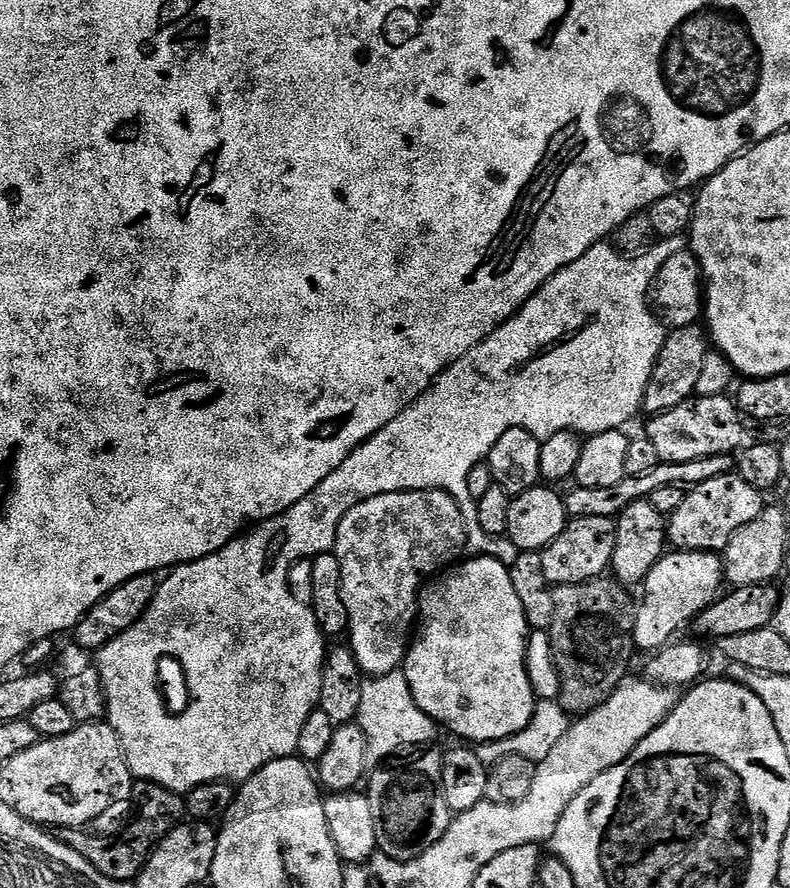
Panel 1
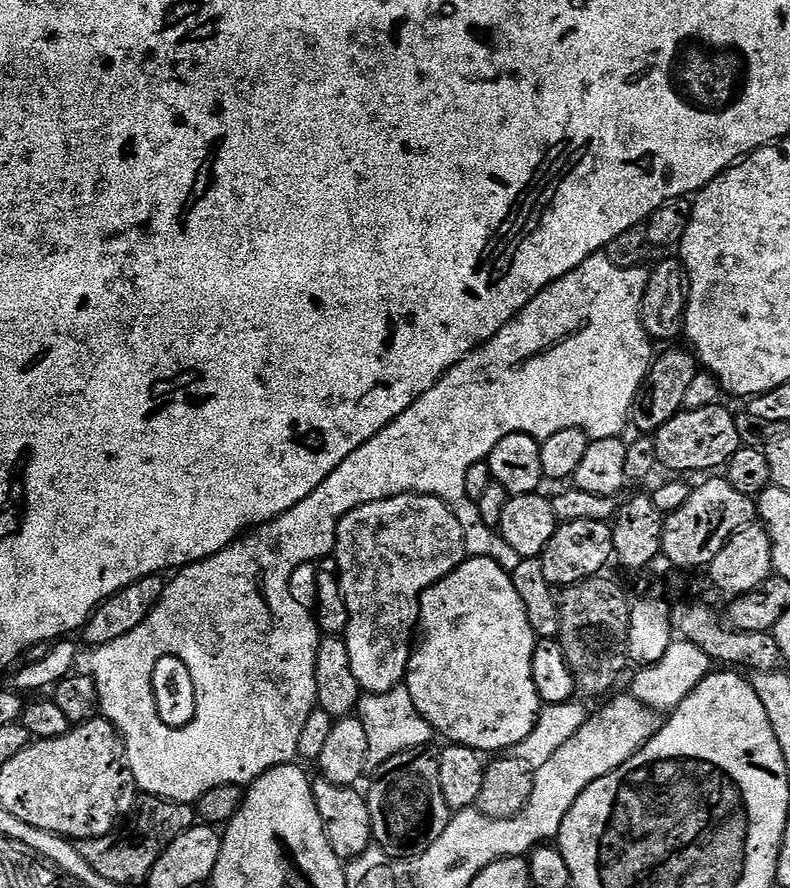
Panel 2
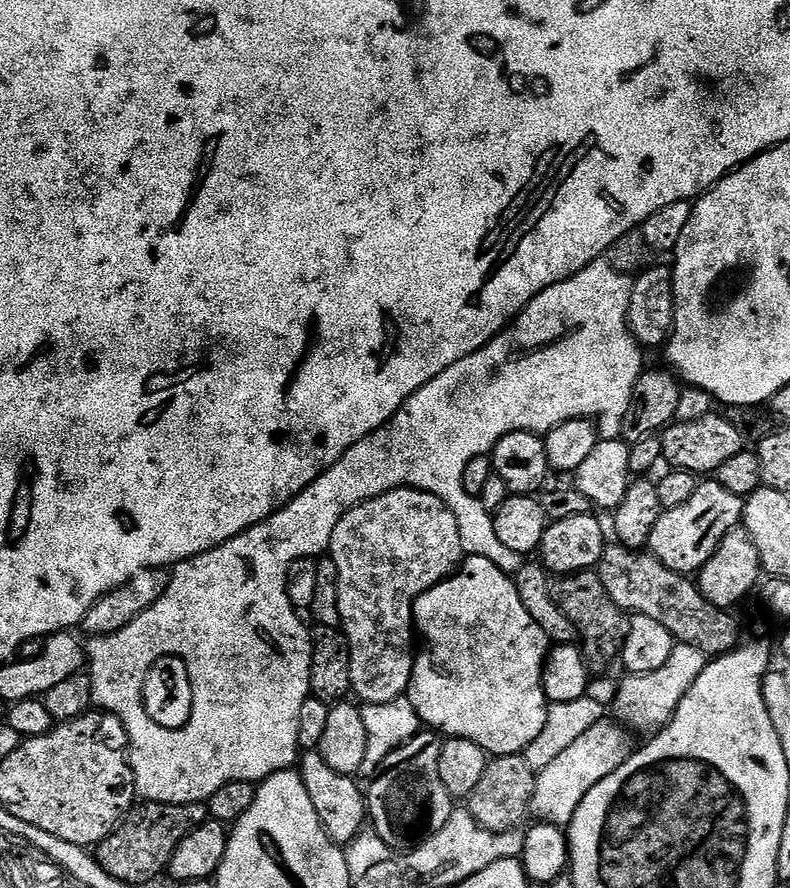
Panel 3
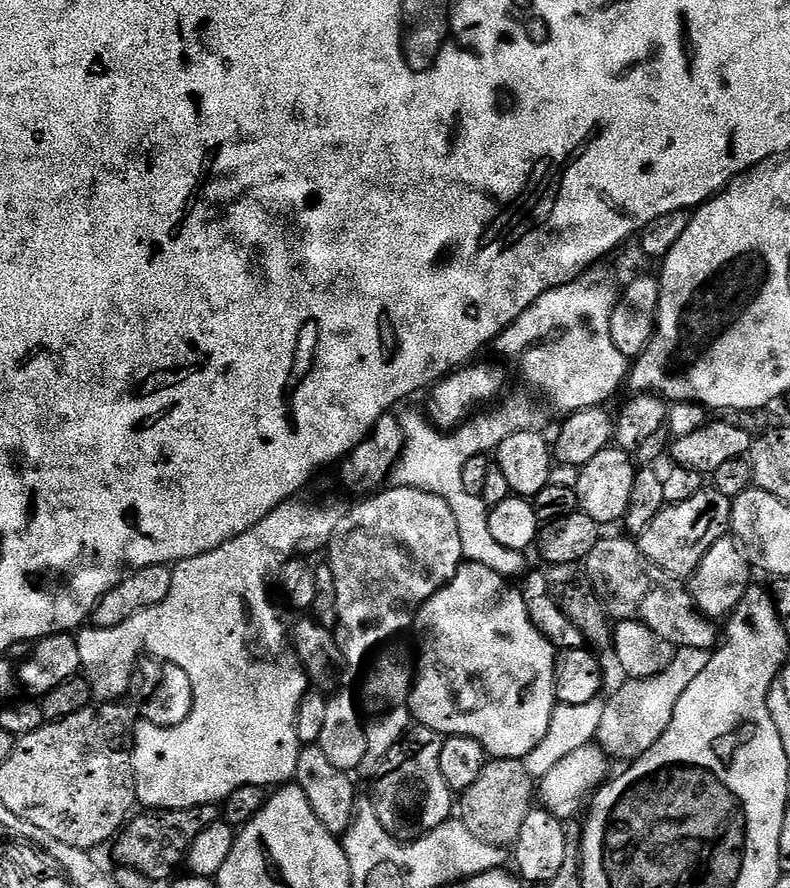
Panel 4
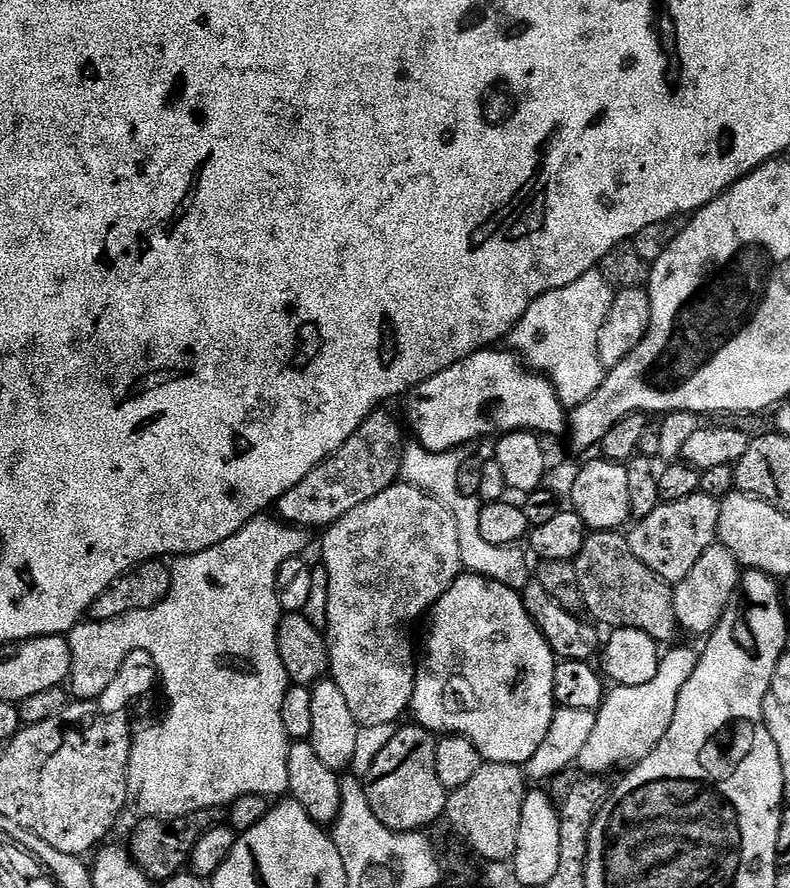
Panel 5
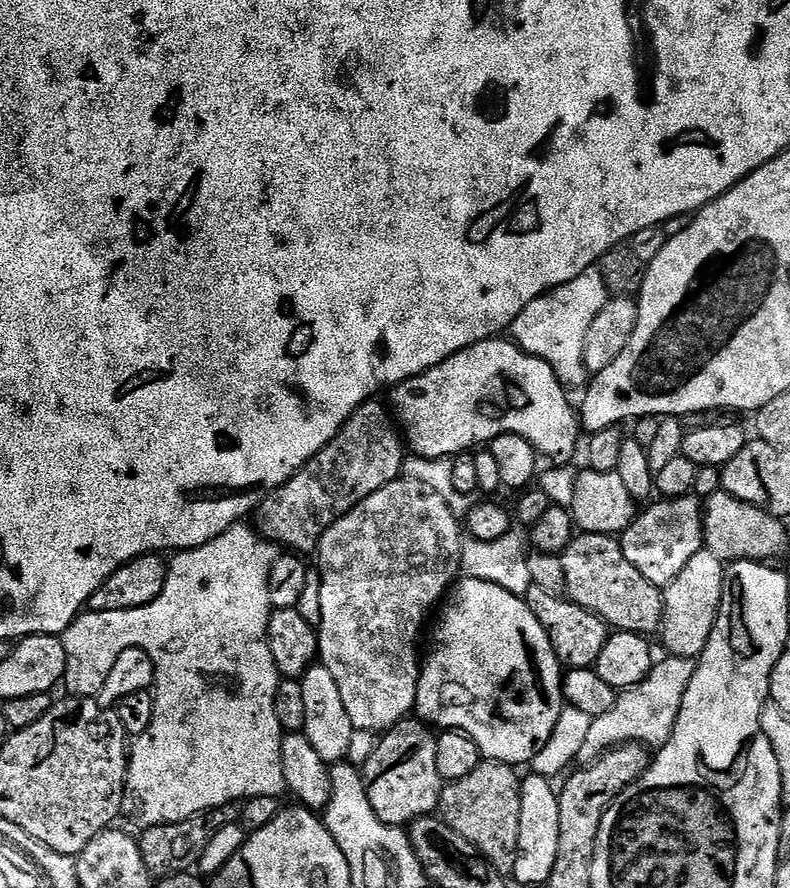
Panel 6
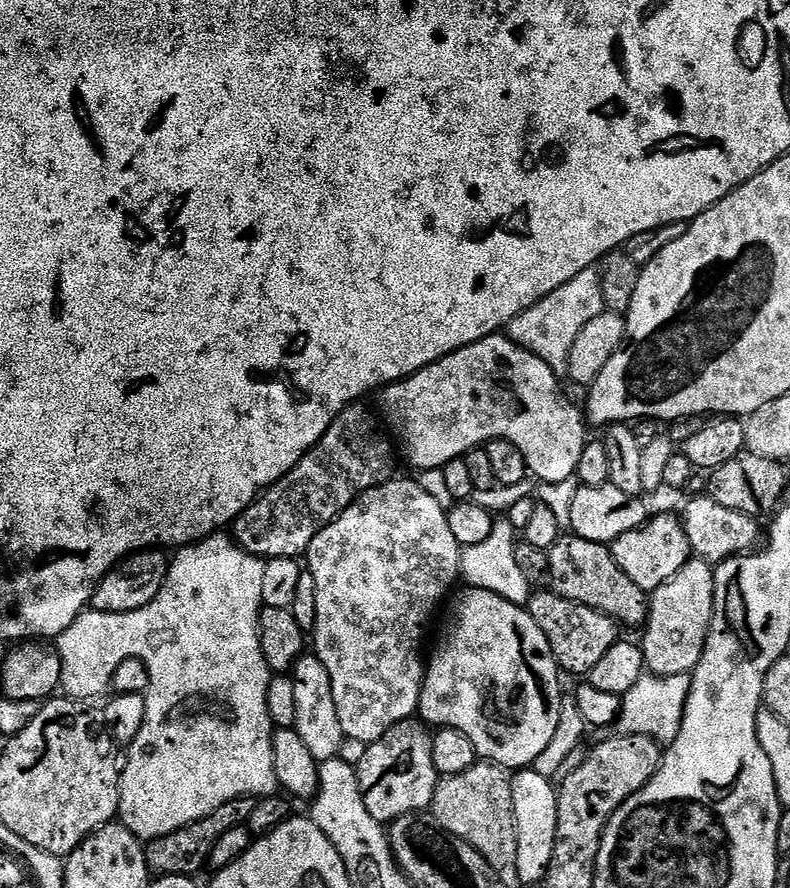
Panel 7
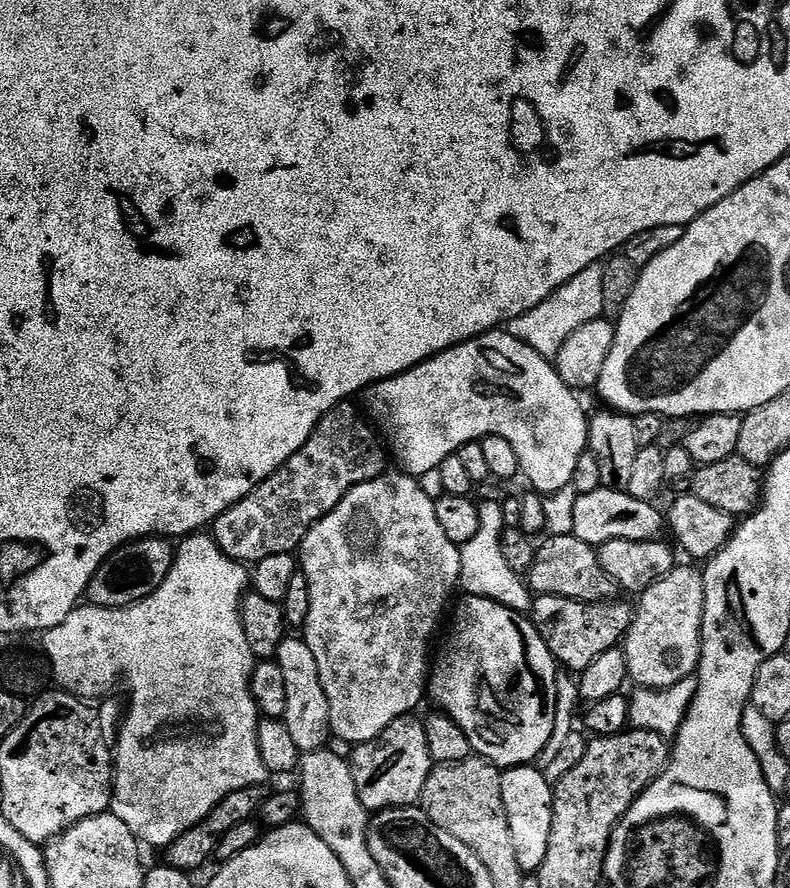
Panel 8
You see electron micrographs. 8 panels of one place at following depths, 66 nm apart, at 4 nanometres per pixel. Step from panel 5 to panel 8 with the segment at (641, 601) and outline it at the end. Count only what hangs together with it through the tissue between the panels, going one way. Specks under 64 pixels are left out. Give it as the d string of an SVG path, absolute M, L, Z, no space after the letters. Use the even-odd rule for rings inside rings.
M552 536L537 547L536 557L526 573L526 583L536 596L557 596L581 600L587 604L603 604L617 599L618 586L602 568L600 553L577 536Z

